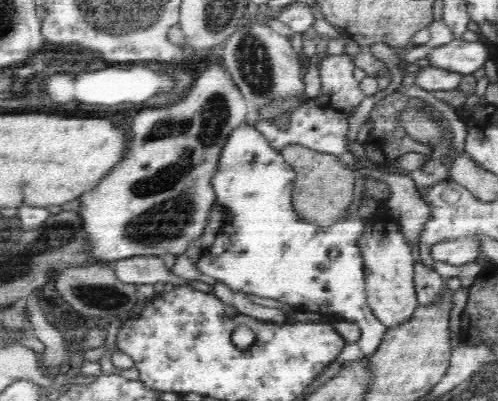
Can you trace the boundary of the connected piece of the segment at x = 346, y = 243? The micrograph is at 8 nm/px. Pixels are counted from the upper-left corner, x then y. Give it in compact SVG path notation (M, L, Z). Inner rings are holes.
M242 124L228 138L220 156L219 170L212 180L218 206L228 206L228 218L224 232L218 234L214 243L206 248L195 267L206 275L211 282L224 283L232 290L250 292L251 297L274 298L288 306L306 308L310 312L328 312L341 316L344 320L355 322L360 327L361 335L355 343L347 343L336 360L328 364L313 380L322 379L324 372L332 364L344 364L352 360L362 360L374 354L386 334L387 328L369 310L365 295L365 276L363 253L360 251L358 240L366 230L366 224L357 214L347 219L339 219L331 227L312 226L302 220L292 210L293 185L297 174L286 163L280 151L269 148L268 142L256 131L256 126Z

